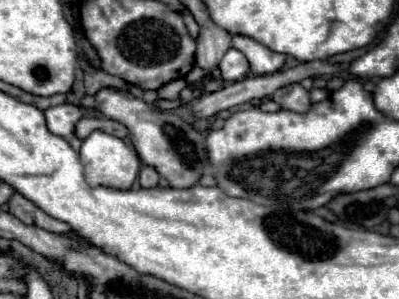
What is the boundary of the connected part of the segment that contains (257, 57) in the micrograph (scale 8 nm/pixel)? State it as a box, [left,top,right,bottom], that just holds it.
[233,35,285,75]

